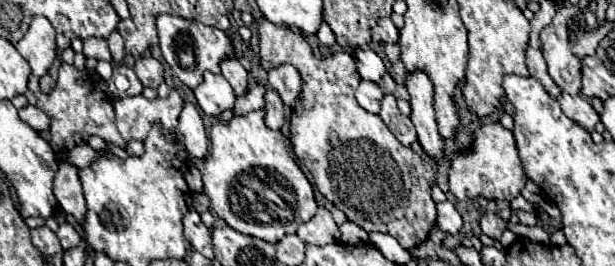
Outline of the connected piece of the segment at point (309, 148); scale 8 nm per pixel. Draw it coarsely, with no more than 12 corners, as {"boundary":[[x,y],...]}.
{"boundary":[[256,21],[302,93],[294,155],[320,193],[404,249],[436,225],[434,169],[358,105],[354,57]]}

